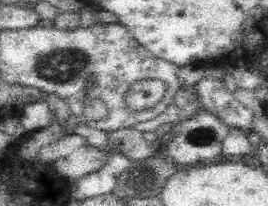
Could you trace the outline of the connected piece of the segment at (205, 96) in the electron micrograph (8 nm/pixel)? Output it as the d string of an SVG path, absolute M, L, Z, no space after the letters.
M204 75L194 86L201 111L215 113L229 127L252 134L252 111L240 104L220 79Z

